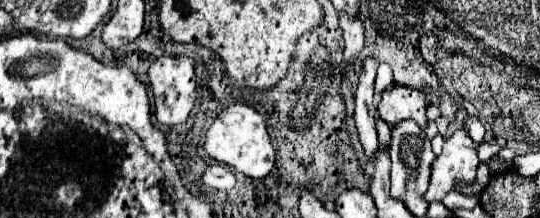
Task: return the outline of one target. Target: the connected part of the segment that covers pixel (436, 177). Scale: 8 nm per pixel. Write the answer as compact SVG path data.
M456 130L444 142L442 154L432 164L426 200L442 200L450 190L454 190L456 180L472 184L476 178L478 164L480 160L476 156L476 144L472 142L466 130Z

